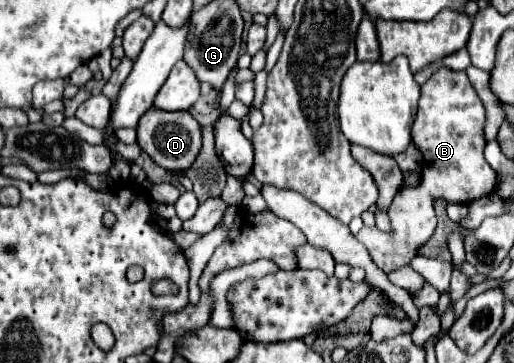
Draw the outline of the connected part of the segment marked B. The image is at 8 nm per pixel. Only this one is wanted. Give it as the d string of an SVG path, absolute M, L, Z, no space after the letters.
M441 67L439 71L433 73L433 77L421 87L421 99L419 99L419 111L417 117L413 121L411 127L411 143L421 149L423 153L423 173L421 173L421 183L419 187L401 188L389 209L389 217L391 217L391 227L393 233L385 235L375 227L363 227L357 233L357 239L367 247L369 255L373 257L373 261L377 263L377 267L381 267L385 273L399 269L403 265L409 265L409 261L417 255L417 247L421 247L429 235L433 235L435 225L437 225L437 217L433 213L433 201L435 199L445 199L447 203L471 203L479 197L485 197L489 193L493 193L495 185L497 185L497 173L491 169L491 165L485 161L483 157L483 149L485 149L485 107L483 101L479 99L479 95L475 93L475 89L471 87L467 73L465 71L453 71L453 69L445 69Z

